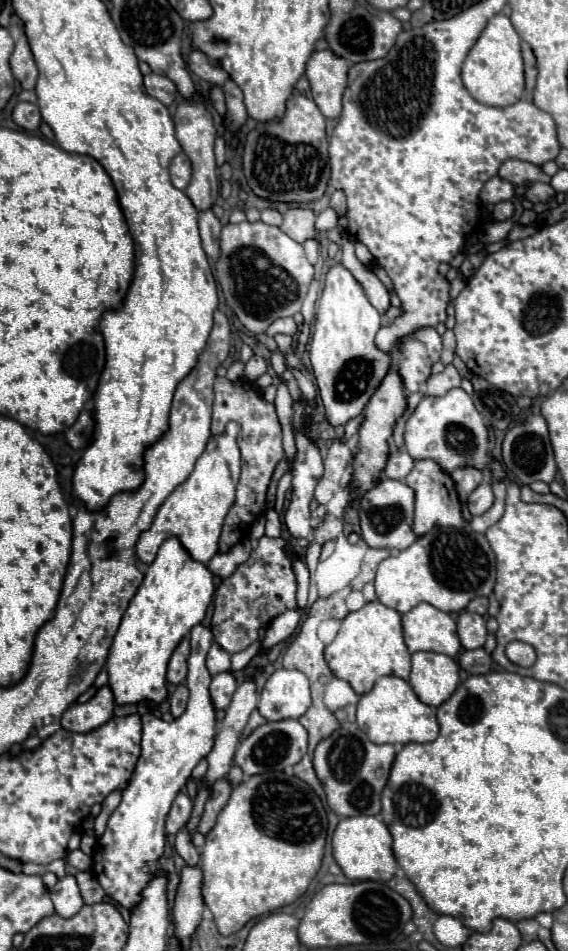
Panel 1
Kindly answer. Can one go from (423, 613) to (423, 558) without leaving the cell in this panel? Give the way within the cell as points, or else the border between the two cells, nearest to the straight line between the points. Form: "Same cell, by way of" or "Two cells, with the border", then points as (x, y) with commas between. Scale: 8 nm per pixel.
Two cells, with the border (401, 614), (408, 613), (411, 609), (417, 607), (419, 603), (424, 602), (433, 605), (433, 607), (445, 613), (451, 614)

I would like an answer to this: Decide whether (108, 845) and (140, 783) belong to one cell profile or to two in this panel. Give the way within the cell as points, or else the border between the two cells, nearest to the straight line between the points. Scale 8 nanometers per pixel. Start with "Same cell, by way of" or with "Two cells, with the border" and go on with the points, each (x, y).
Same cell, by way of (112, 847), (143, 806)

